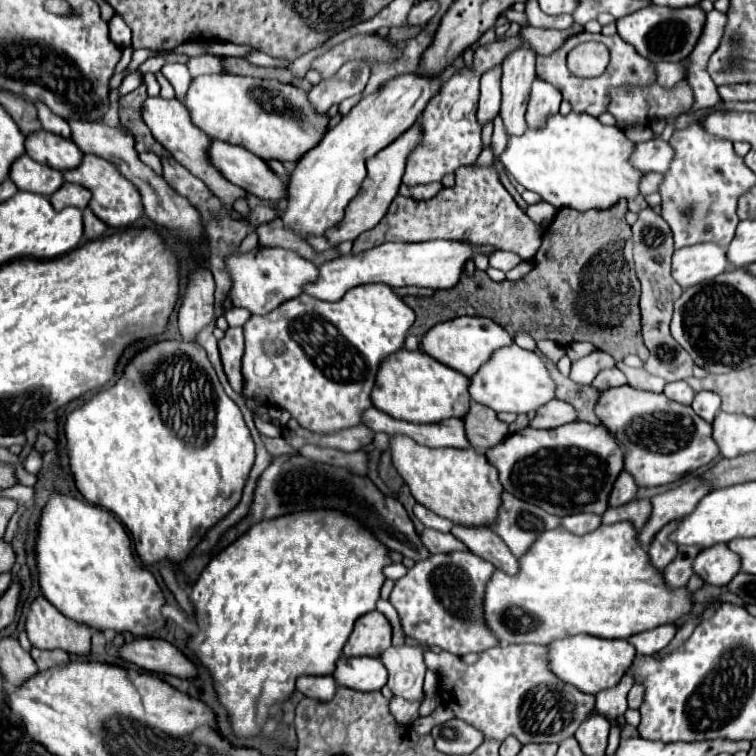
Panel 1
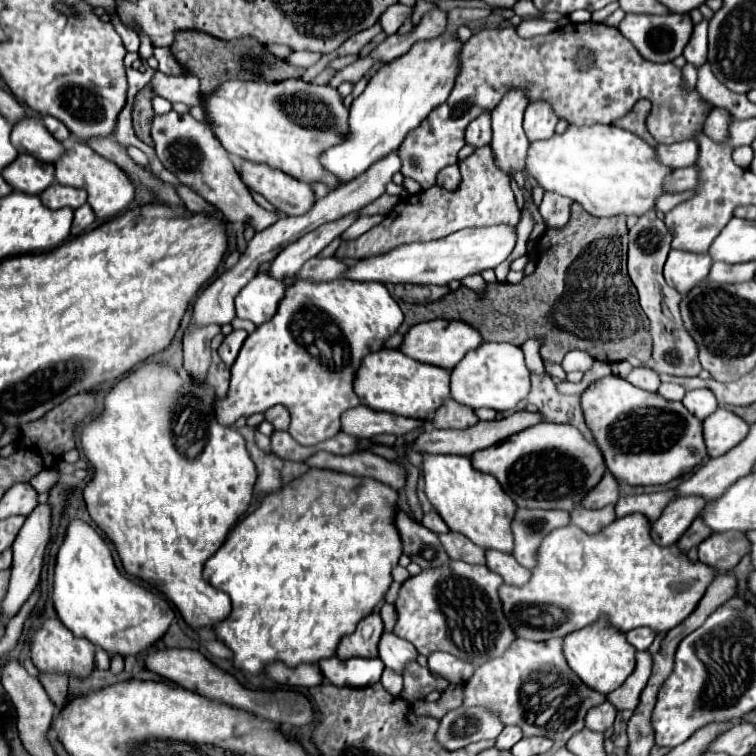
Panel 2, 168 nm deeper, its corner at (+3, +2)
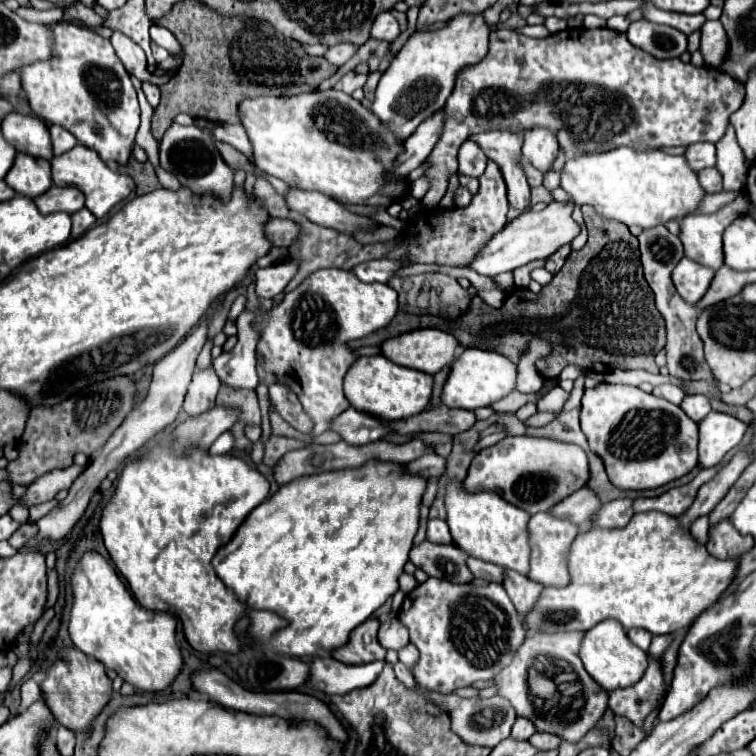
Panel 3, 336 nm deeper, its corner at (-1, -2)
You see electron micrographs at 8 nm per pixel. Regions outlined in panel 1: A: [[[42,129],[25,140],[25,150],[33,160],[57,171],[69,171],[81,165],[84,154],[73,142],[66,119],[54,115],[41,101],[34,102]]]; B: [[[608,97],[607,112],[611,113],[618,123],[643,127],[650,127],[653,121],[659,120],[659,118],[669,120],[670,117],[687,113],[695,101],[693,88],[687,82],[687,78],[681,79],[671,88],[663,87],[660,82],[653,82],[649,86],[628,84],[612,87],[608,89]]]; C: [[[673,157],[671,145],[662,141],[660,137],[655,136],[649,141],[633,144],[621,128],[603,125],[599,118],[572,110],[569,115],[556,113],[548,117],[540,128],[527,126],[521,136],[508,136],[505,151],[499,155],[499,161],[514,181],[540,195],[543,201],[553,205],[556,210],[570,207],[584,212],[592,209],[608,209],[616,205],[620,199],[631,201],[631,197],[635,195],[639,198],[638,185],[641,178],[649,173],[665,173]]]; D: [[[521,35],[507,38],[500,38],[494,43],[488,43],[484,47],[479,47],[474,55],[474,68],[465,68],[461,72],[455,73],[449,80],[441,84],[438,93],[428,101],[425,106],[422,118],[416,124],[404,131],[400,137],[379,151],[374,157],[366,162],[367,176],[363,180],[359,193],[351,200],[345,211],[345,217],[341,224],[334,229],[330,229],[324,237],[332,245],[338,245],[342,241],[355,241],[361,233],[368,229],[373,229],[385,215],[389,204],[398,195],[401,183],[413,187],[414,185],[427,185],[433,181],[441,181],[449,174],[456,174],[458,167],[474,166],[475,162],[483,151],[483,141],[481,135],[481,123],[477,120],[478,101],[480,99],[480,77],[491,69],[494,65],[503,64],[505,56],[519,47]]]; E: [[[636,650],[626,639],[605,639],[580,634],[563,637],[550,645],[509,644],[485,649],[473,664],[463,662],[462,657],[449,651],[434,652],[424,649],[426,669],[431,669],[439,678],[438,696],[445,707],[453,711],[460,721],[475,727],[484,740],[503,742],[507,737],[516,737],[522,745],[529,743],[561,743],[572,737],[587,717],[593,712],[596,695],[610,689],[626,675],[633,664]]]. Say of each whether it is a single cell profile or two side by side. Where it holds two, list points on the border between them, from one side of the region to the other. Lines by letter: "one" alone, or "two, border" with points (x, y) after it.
A: two, border (42, 129), (56, 134), (69, 138)
B: one
C: two, border (634, 144), (628, 160), (644, 174)
D: two, border (421, 118), (420, 141), (406, 157), (405, 168), (401, 178), (402, 182)
E: two, border (546, 646), (545, 658), (547, 667), (560, 680), (595, 696)

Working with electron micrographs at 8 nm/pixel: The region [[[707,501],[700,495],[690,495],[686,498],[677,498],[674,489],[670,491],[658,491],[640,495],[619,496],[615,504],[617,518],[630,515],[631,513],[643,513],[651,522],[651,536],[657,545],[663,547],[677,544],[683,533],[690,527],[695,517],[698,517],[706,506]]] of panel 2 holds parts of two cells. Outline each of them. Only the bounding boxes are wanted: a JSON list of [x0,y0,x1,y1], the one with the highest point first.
[[615,489,676,524],[651,495,707,547]]

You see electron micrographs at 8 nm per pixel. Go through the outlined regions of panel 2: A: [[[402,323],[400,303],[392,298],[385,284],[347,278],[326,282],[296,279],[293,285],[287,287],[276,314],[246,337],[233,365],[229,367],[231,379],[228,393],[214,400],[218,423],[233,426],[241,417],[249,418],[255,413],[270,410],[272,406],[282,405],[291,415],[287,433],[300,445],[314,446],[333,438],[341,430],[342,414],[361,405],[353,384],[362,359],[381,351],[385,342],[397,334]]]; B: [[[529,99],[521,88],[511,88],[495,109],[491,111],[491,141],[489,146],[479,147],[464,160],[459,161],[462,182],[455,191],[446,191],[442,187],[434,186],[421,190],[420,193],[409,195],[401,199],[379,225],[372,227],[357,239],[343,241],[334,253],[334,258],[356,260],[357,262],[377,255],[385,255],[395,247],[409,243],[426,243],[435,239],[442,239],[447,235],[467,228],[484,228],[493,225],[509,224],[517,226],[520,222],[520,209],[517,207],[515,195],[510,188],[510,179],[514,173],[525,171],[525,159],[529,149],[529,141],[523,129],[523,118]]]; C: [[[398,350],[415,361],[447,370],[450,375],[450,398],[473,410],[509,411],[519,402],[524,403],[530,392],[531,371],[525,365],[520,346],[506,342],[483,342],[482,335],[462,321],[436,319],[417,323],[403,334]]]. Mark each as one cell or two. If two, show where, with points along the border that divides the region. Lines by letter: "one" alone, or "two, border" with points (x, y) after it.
A: one
B: two, border (489, 145), (494, 163), (510, 178)
C: two, border (483, 342), (468, 350), (457, 365), (448, 371)

